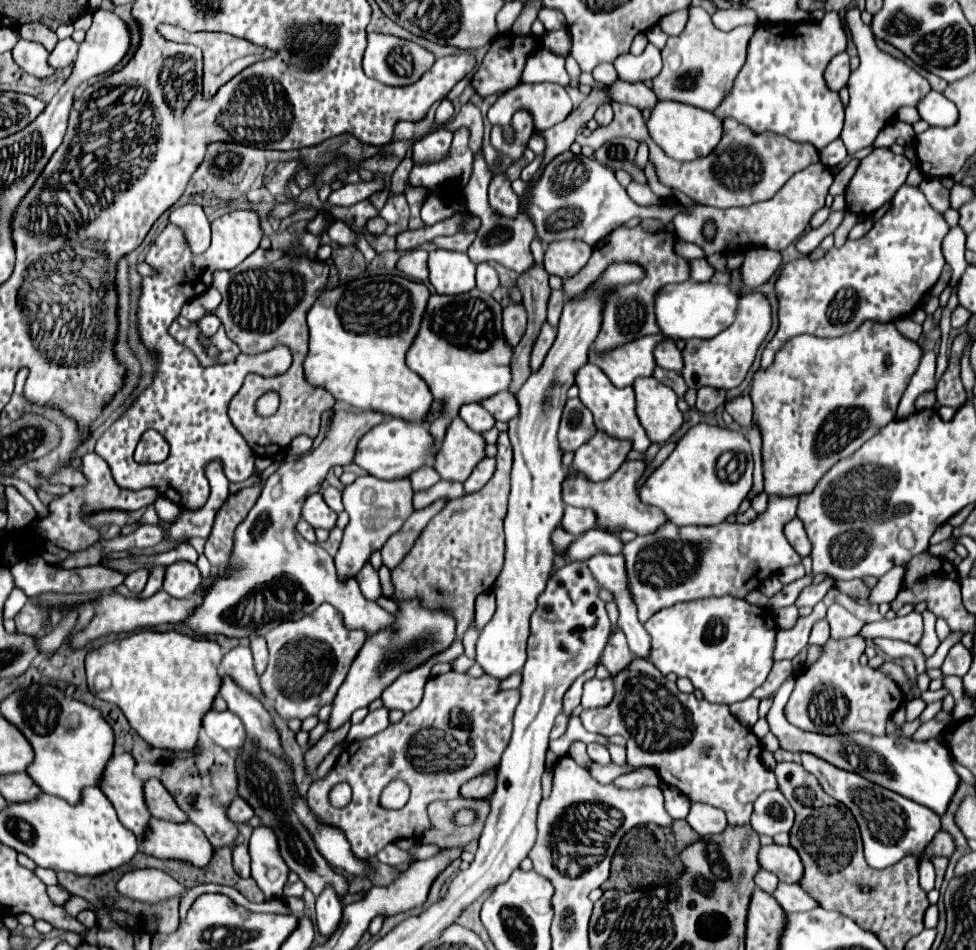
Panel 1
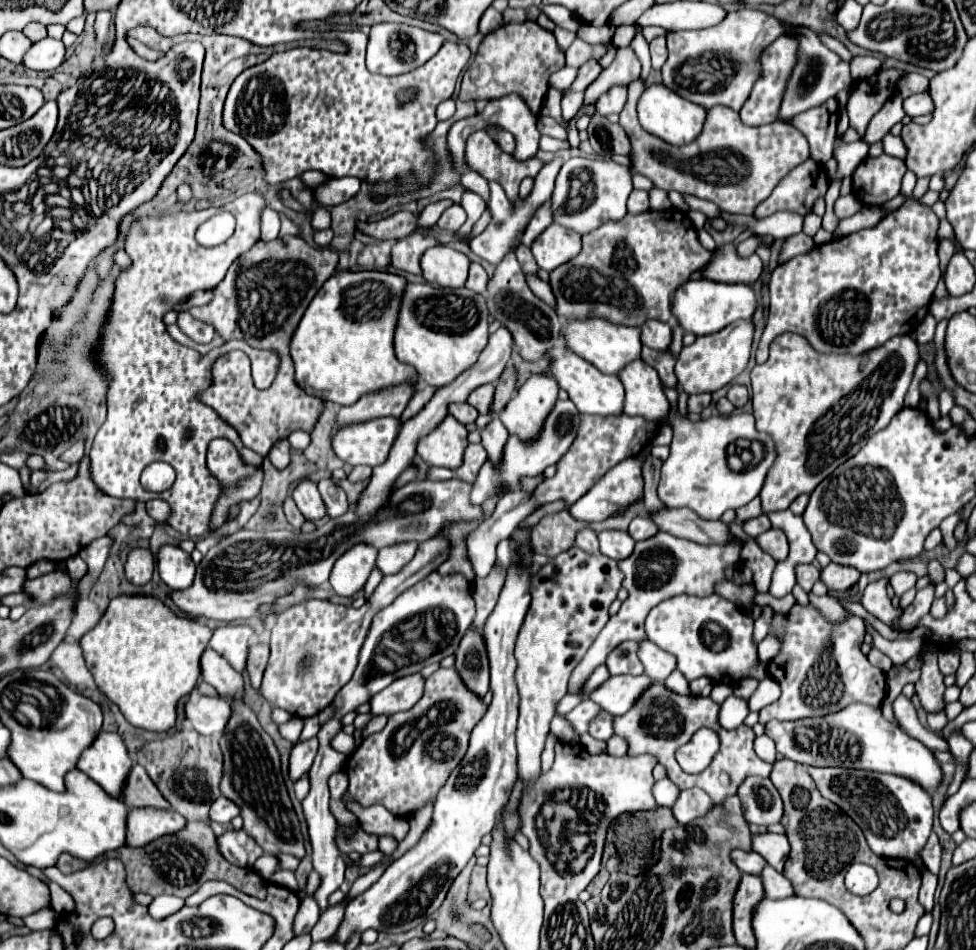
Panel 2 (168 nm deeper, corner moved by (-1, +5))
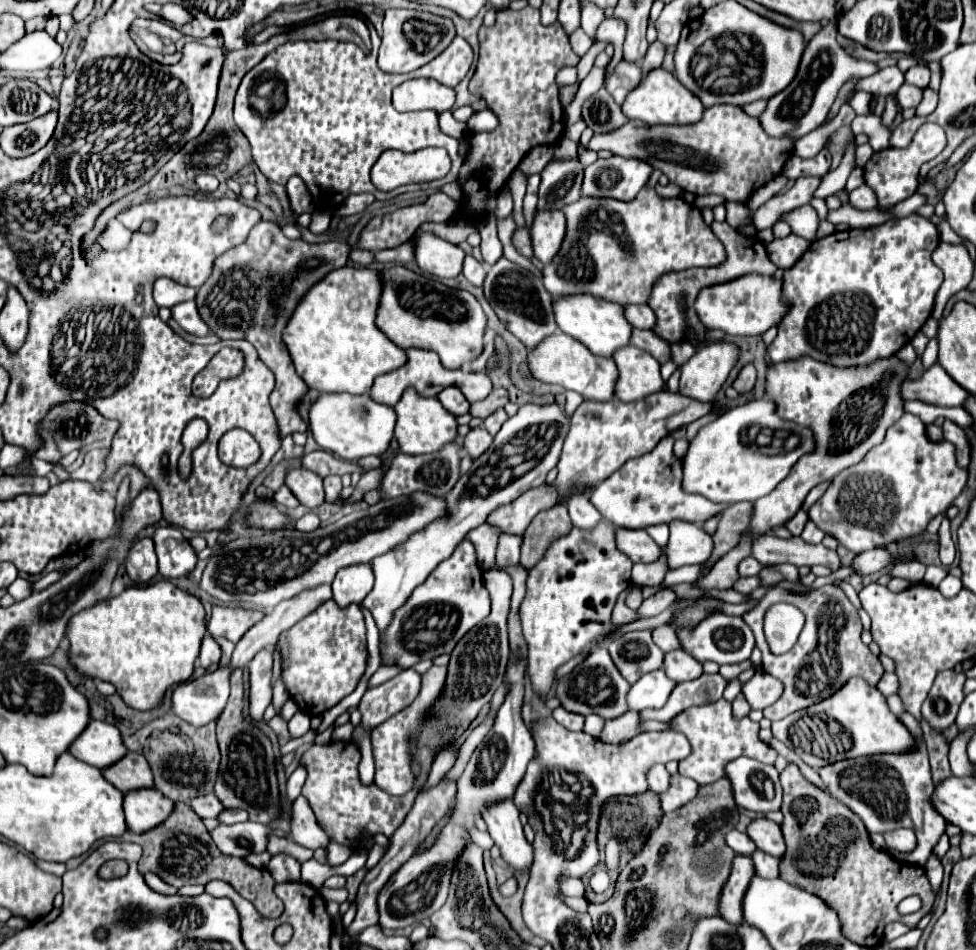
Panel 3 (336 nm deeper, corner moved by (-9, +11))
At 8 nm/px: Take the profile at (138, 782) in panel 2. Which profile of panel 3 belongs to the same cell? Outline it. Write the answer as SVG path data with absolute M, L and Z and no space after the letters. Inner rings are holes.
M128 751L126 757L122 757L122 761L110 765L110 769L102 769L102 775L122 793L142 787L154 787L148 761L132 751Z

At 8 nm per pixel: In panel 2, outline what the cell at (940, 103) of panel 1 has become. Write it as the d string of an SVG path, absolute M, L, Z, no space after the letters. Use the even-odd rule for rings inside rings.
M928 91L910 95L910 97L904 99L904 111L906 111L910 117L930 115L930 113L934 113L934 99L930 99L930 93L928 93Z

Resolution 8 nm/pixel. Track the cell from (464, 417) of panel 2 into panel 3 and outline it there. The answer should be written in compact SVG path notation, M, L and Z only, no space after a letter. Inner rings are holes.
M444 387L438 393L438 401L442 403L442 407L446 407L446 411L454 413L456 417L468 413L468 407L470 407L470 403L466 401L466 397L458 387Z

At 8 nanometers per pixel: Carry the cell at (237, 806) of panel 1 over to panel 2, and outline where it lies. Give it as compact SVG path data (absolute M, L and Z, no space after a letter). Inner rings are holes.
M218 797L210 809L210 819L212 821L218 821L218 823L228 823L232 821L234 817L238 817L240 811L238 811L238 805L236 803L230 803L226 797Z

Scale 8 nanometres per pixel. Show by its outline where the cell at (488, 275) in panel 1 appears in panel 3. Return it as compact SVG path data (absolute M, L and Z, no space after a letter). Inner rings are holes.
M466 255L464 265L462 265L462 275L466 277L466 281L470 281L476 287L482 287L484 279L486 279L486 269L480 261L476 261L472 255Z

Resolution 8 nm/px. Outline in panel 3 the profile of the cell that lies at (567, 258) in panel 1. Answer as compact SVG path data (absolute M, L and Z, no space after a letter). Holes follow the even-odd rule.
M536 209L534 221L528 231L532 239L534 257L538 257L546 265L552 261L552 257L558 253L562 245L566 233L566 217L562 211Z

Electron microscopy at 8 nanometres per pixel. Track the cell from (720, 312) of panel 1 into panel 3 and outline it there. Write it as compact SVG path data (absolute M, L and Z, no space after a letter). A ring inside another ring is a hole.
M748 273L734 281L702 289L696 297L694 307L702 325L706 325L708 329L722 329L728 335L740 337L764 335L770 327L778 325L790 309L790 305L782 301L782 279L760 273Z

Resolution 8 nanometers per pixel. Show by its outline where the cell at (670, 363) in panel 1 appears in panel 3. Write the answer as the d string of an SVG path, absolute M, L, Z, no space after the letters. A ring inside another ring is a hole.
M622 305L626 319L636 327L636 329L652 329L656 323L656 317L648 305Z

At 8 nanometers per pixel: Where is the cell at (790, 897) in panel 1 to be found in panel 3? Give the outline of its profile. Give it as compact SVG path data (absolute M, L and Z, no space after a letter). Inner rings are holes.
M754 851L752 855L752 861L754 861L754 871L756 871L756 875L760 875L760 877L766 877L766 879L774 879L774 877L778 877L778 867L780 867L780 859L778 857L774 857L774 855L768 855L768 853L764 853L764 851Z

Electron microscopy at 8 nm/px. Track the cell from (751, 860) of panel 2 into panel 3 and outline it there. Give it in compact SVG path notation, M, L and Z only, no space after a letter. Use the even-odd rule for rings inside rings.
M732 829L730 833L726 833L724 839L726 839L726 845L734 849L734 853L740 853L740 855L750 855L756 849L754 841L746 833L740 833L738 829Z

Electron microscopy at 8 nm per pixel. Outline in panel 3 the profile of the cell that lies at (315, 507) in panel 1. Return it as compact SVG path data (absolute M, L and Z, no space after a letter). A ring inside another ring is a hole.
M302 467L288 469L284 477L284 485L288 485L288 489L296 495L296 499L310 509L324 503L322 477L308 469L302 469Z

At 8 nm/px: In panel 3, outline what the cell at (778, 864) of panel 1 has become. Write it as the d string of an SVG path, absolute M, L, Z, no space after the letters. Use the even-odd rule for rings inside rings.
M758 817L754 819L748 829L746 829L748 837L756 843L756 847L764 853L770 853L774 857L782 857L782 853L786 851L784 845L784 837L780 831L780 825L776 825L774 821L766 819L766 817Z

